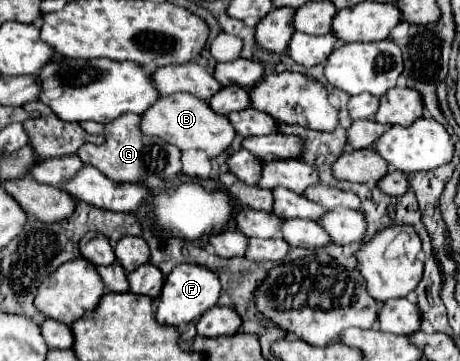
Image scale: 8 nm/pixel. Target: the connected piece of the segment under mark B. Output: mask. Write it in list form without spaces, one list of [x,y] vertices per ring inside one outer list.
[[[172,93],[160,97],[154,105],[150,105],[150,109],[142,113],[140,131],[144,135],[160,137],[170,145],[176,145],[180,151],[188,151],[188,149],[206,151],[210,159],[224,153],[236,135],[226,115],[214,113],[206,101],[190,97],[188,93]]]

